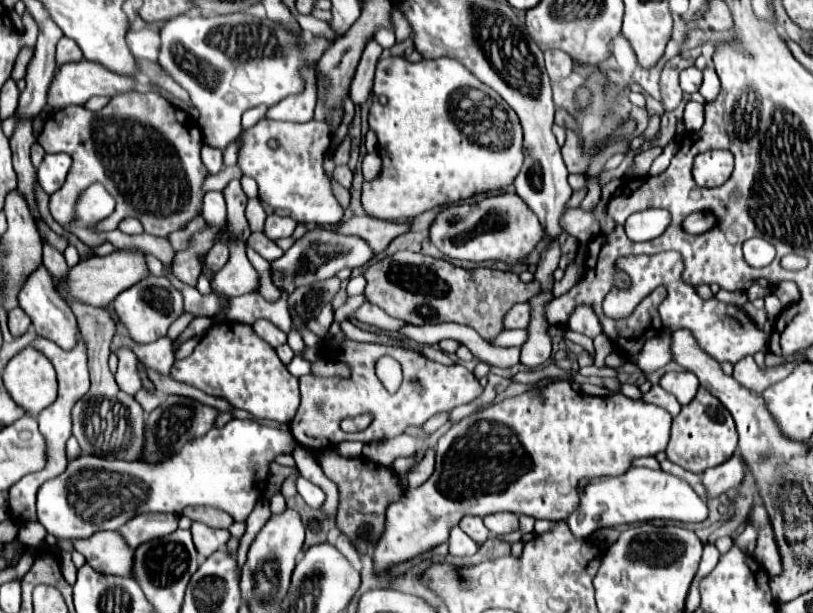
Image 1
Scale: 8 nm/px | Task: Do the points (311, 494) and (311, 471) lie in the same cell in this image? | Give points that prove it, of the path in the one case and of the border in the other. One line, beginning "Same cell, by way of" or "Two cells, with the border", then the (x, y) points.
Two cells, with the border (301, 475), (304, 479), (318, 485), (326, 494), (321, 508)

